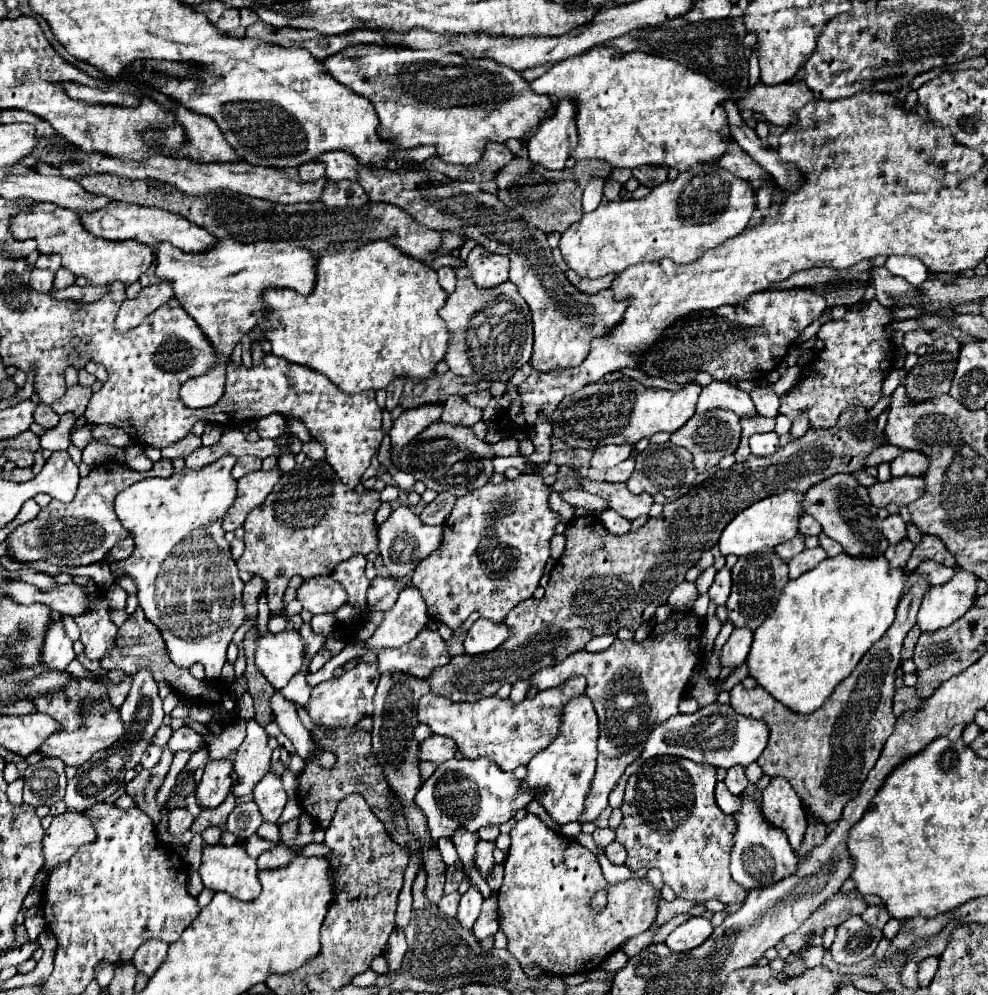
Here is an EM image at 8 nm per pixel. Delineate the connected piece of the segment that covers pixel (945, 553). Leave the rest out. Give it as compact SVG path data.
M925 534L925 536L923 536L923 542L921 542L919 546L915 546L913 556L909 558L909 564L907 564L905 572L911 574L911 572L913 572L921 562L925 562L925 560L935 560L935 562L947 564L947 566L951 566L951 568L955 566L955 558L953 558L953 554L945 548L945 544L943 544L939 538L929 536L929 534Z

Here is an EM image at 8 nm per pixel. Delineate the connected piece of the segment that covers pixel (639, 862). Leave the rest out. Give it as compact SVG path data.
M659 756L643 762L627 782L625 798L621 804L623 822L615 830L615 840L627 848L627 868L659 868L663 874L663 882L673 888L677 898L685 898L691 902L707 902L711 898L717 898L723 904L741 904L747 898L747 890L739 886L729 874L729 856L733 848L733 836L737 832L737 820L723 814L717 806L713 794L715 784L715 766L695 764L687 758L675 756Z

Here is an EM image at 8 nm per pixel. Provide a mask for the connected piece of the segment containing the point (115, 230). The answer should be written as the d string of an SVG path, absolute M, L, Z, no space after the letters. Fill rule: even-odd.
M111 202L111 206L107 206L107 210L99 210L99 214L81 214L81 220L83 220L83 226L95 236L101 236L107 240L137 240L153 248L157 248L161 242L169 242L183 252L197 254L197 252L211 250L219 242L205 228L199 228L187 218L181 218L179 214L171 214L161 208L145 208L145 206L133 206L123 202Z

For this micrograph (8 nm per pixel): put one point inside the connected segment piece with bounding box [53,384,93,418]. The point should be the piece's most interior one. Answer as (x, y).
(76, 400)

